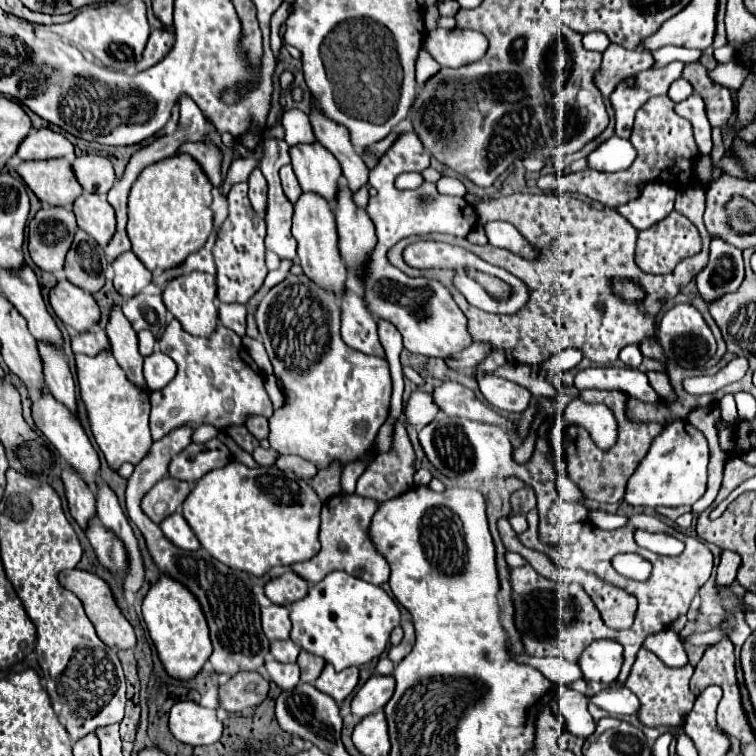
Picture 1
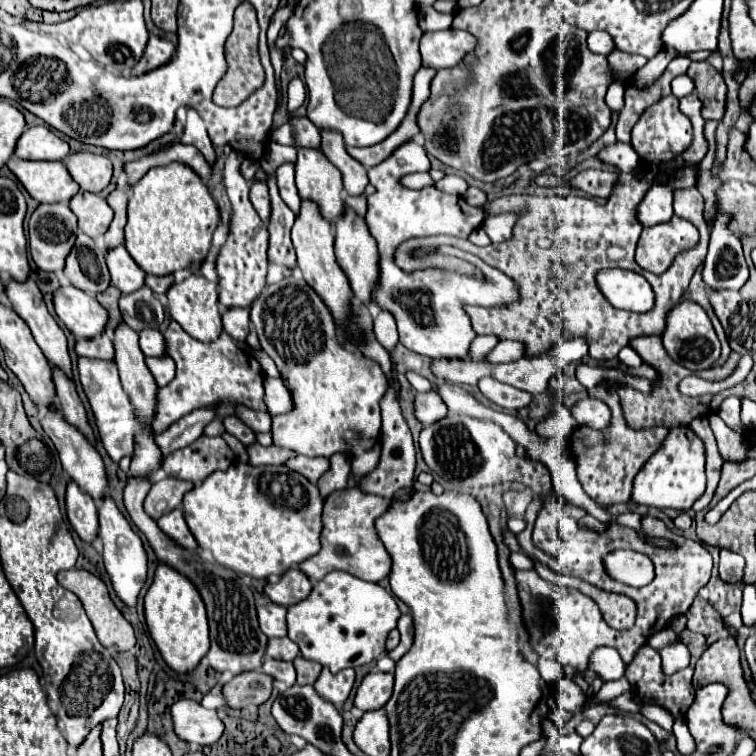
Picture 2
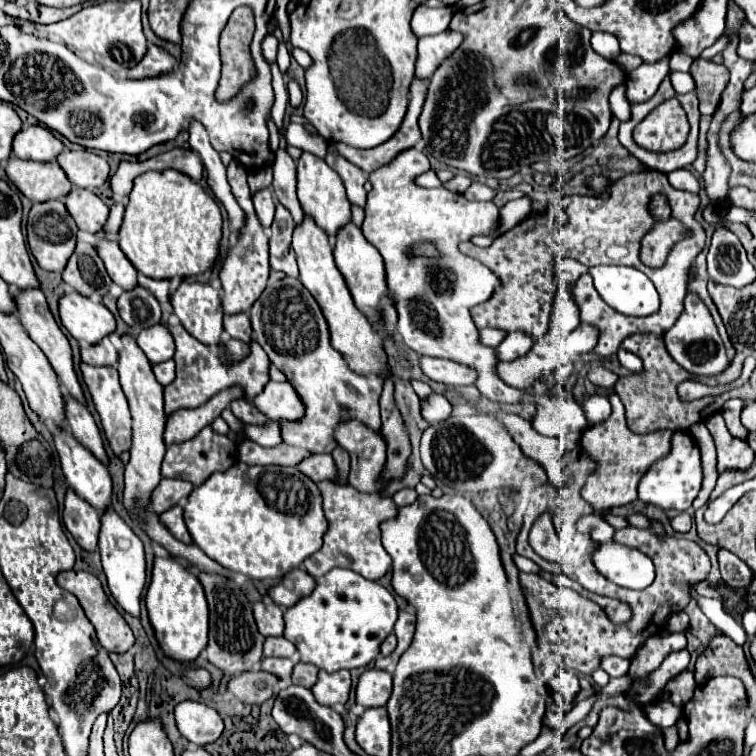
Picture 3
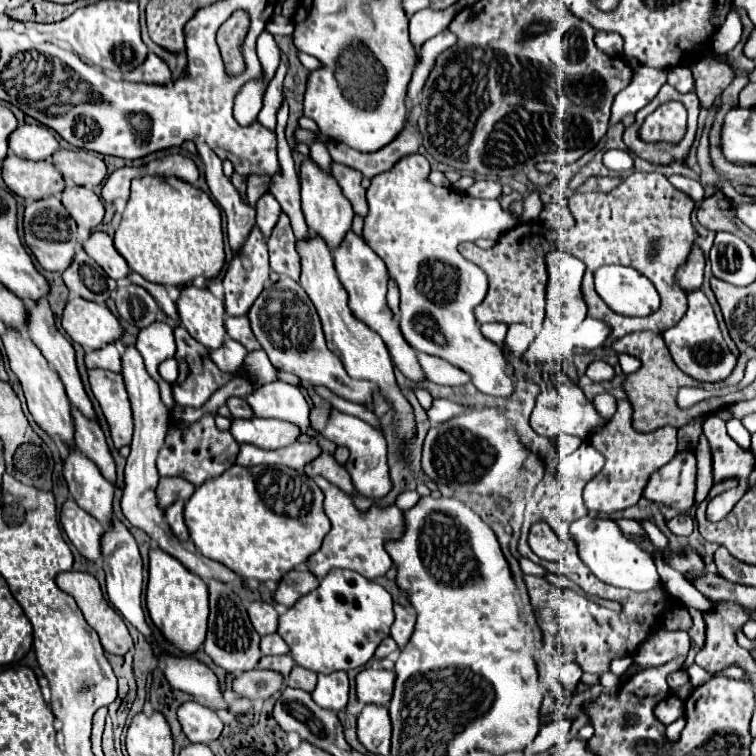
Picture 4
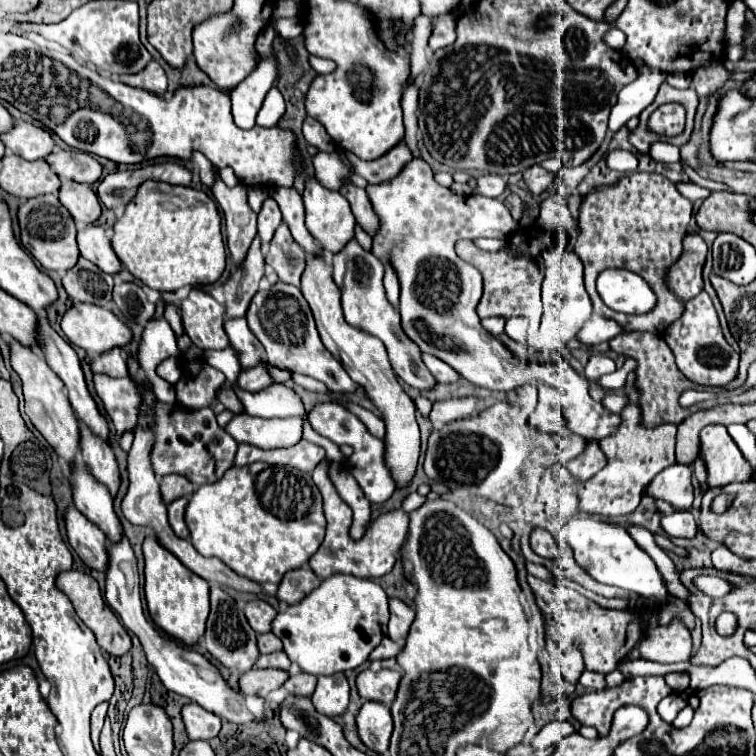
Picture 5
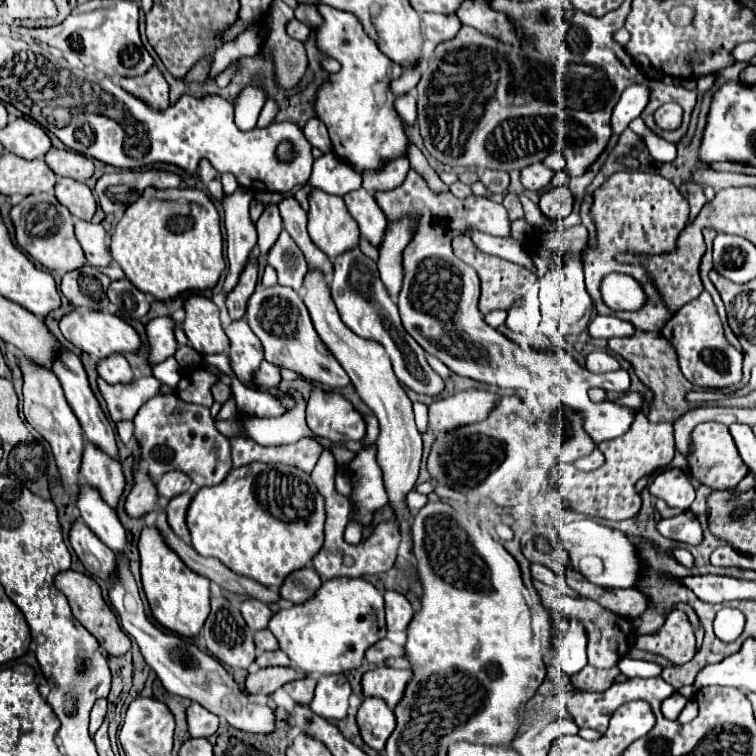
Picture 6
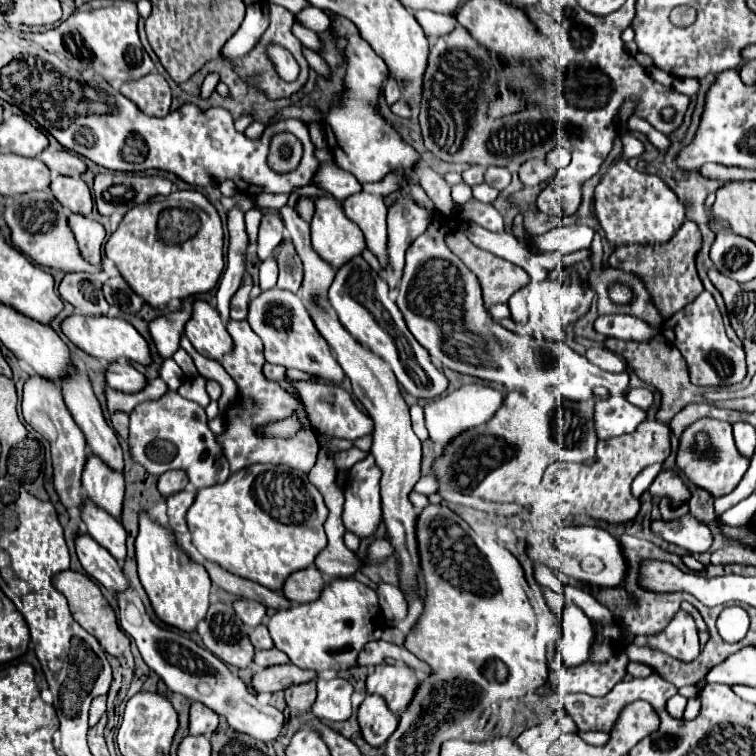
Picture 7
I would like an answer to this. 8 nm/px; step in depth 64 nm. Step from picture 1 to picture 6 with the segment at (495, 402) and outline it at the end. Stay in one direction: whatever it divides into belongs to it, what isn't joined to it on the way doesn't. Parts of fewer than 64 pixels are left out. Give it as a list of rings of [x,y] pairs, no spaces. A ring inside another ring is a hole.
[[[414,170],[408,172],[402,186],[390,192],[376,192],[376,202],[388,216],[388,220],[398,220],[408,216],[410,212],[418,214],[420,226],[408,248],[404,250],[404,284],[398,296],[398,308],[402,316],[402,324],[408,334],[432,356],[442,360],[452,372],[460,376],[474,378],[484,384],[492,384],[498,388],[524,388],[524,378],[532,378],[534,384],[554,386],[554,394],[568,404],[570,408],[584,414],[584,428],[598,444],[602,440],[610,440],[622,436],[634,422],[636,410],[628,406],[620,406],[616,400],[606,400],[602,404],[594,404],[588,398],[588,388],[598,386],[608,392],[628,392],[630,376],[626,370],[594,374],[588,372],[586,366],[578,364],[568,352],[552,352],[552,350],[536,350],[536,348],[520,348],[516,342],[508,340],[500,330],[488,326],[484,322],[482,312],[478,310],[480,298],[480,280],[474,268],[458,260],[452,252],[452,226],[460,220],[478,220],[482,222],[482,232],[494,236],[510,234],[510,218],[502,204],[490,198],[468,196],[464,200],[454,198],[450,192],[434,194],[424,178]]]

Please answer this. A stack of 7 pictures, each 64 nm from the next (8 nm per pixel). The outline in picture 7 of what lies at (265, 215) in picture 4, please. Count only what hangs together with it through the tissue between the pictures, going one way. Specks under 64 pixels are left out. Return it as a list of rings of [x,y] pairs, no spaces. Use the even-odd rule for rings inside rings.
[[[278,214],[262,216],[260,234],[258,234],[258,258],[260,258],[260,262],[264,262],[268,256],[272,256],[276,246],[282,242],[282,232],[284,232],[284,226],[282,226],[282,218]]]

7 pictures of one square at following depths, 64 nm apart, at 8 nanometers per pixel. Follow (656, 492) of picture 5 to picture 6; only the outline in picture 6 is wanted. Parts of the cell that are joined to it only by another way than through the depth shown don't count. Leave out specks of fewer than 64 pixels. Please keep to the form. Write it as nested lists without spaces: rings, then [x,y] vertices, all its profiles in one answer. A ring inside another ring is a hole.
[[[666,468],[660,474],[656,474],[648,490],[652,496],[666,500],[668,506],[680,510],[688,510],[694,500],[694,488],[688,476],[678,468]]]

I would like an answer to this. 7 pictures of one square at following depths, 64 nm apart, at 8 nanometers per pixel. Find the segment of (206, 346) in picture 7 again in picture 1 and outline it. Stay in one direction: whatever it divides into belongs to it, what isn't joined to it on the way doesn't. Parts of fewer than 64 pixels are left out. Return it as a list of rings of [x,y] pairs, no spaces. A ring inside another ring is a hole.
[[[192,272],[170,280],[164,288],[164,304],[180,320],[182,328],[196,338],[210,338],[218,326],[218,308],[216,308],[216,280],[204,272]]]

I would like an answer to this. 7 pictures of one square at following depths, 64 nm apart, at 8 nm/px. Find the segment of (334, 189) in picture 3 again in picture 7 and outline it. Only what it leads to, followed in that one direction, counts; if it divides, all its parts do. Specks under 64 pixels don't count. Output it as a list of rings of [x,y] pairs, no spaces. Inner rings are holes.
[[[316,198],[316,214],[310,224],[312,246],[334,270],[360,256],[366,248],[364,234],[346,218],[336,198]]]

